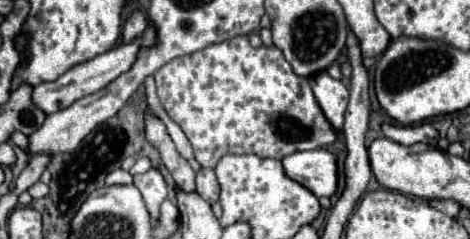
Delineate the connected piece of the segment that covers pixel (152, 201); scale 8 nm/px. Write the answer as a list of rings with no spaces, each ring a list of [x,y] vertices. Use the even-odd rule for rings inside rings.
[[[150,169],[142,175],[136,175],[134,185],[140,189],[150,215],[158,217],[160,203],[166,199],[166,193],[168,193],[168,187],[166,187],[166,181],[164,181],[162,173],[158,169]]]

